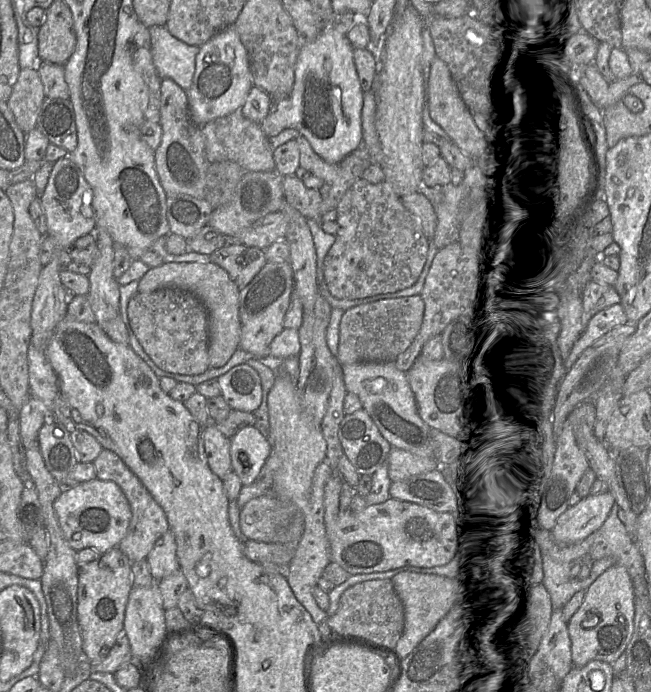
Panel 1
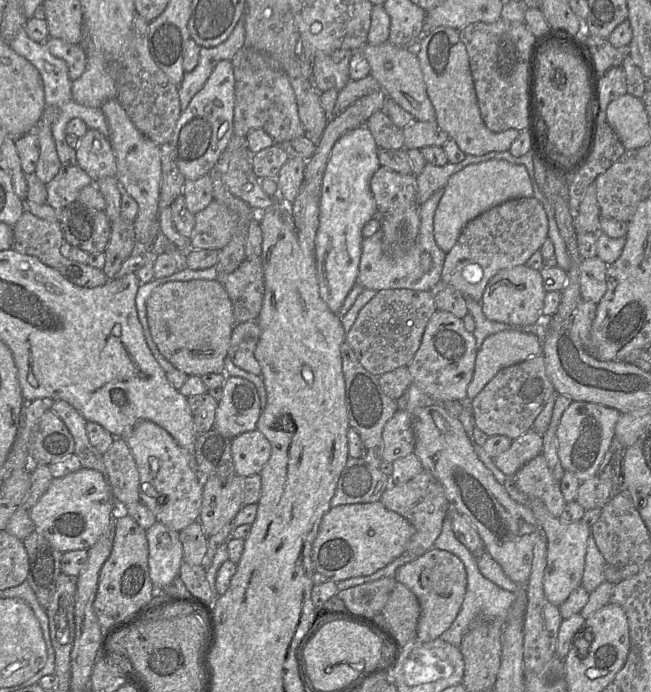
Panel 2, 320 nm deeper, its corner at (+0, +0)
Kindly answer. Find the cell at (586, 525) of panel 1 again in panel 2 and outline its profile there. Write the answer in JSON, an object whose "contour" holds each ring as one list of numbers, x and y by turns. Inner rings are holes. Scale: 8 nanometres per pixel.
{"contour":[[505,475,504,487,508,494,519,503,527,506,537,517,542,533,547,540,547,565,544,572,544,592,547,599,559,607,578,586,582,585,585,557,587,552,587,540,591,534,591,527,582,522,562,521,559,517,553,516,544,503,534,497,521,492,515,485,513,475]]}

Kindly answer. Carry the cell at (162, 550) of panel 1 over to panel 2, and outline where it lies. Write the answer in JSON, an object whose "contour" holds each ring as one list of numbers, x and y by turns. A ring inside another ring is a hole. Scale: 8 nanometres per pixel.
{"contour":[[151,421,139,422,124,439,139,472,140,502,155,515,156,520,177,532,198,520,203,500,203,477,195,469,194,455],[161,495,166,497,166,503,162,505,158,503]]}

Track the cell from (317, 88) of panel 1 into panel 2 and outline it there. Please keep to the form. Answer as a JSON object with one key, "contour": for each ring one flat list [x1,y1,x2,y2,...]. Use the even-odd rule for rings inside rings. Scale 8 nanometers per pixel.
{"contour":[[362,124,336,141,324,172,319,199,315,260,320,297,335,313,357,281,364,239,362,228,372,217,377,216,370,189,371,178,380,167,377,149,367,124]]}

